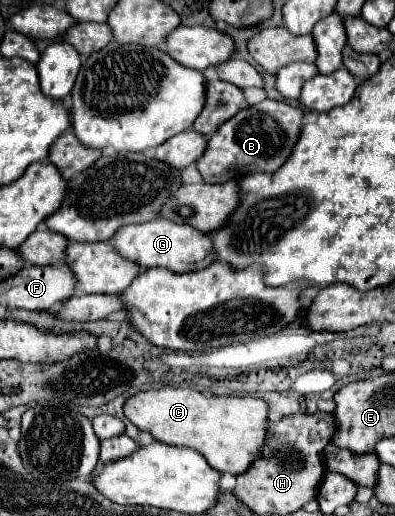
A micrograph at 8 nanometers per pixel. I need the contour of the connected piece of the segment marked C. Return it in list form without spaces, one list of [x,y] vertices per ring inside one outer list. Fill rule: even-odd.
[[[162,387],[132,395],[124,403],[124,415],[156,441],[196,449],[212,469],[232,475],[246,471],[256,459],[266,437],[268,403],[250,395],[204,397],[190,387]]]

